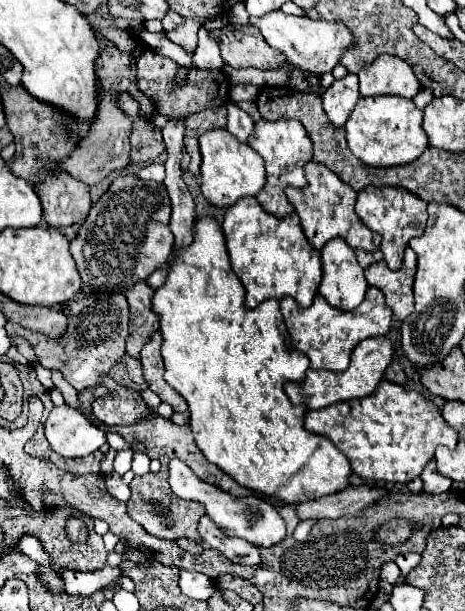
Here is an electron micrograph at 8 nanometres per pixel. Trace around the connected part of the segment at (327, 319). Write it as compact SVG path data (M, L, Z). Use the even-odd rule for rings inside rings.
M375 286L367 288L365 300L359 304L359 308L355 308L351 312L343 312L343 310L329 306L327 300L319 294L315 296L315 304L311 304L309 308L301 308L293 298L279 300L279 306L281 306L281 314L285 320L287 332L293 342L293 348L301 350L311 360L311 368L315 368L315 370L319 370L319 368L347 370L353 348L365 338L383 336L389 330L391 316L393 316L393 312L385 304L383 292Z

